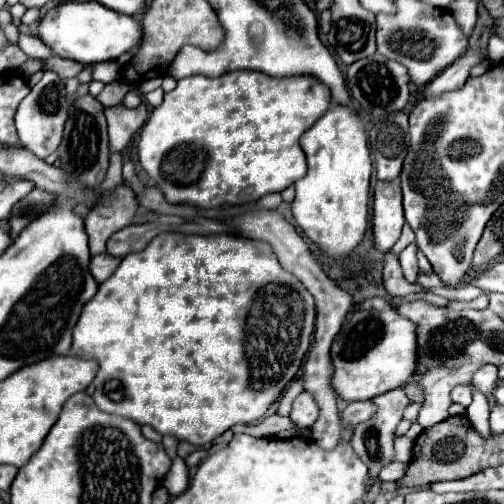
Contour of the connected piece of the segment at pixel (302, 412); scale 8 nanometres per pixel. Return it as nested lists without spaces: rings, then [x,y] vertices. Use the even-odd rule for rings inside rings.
[[[301,393],[295,401],[293,401],[293,409],[291,409],[291,421],[301,427],[301,429],[309,429],[317,417],[319,417],[319,409],[317,403],[313,401],[313,397],[309,397],[309,393]]]

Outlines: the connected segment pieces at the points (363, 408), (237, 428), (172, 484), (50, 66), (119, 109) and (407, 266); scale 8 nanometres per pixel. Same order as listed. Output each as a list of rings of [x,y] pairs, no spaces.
[[[355,401],[355,403],[349,403],[341,417],[345,423],[349,425],[357,425],[357,423],[363,423],[363,421],[369,421],[369,417],[373,417],[377,411],[377,405],[373,401]]]
[[[269,415],[257,425],[251,423],[251,425],[233,425],[231,427],[233,433],[249,433],[255,437],[269,437],[269,435],[277,435],[279,431],[287,431],[287,429],[295,429],[295,425],[289,421],[289,417],[279,417],[279,415]]]
[[[181,457],[173,459],[173,465],[171,465],[167,477],[163,479],[163,485],[167,487],[167,491],[171,495],[179,495],[179,493],[183,493],[187,489],[187,485],[189,485],[189,471],[187,471],[187,465],[185,465],[185,461]]]
[[[52,56],[45,63],[45,70],[56,71],[61,79],[76,77],[84,67],[81,63],[57,56]]]
[[[115,105],[105,109],[107,125],[109,125],[109,151],[121,153],[131,137],[143,127],[147,119],[147,107],[139,105],[135,109],[127,109],[125,105]]]
[[[411,243],[409,247],[405,247],[401,253],[399,253],[399,263],[401,263],[401,269],[403,269],[403,275],[409,283],[417,283],[417,245]]]

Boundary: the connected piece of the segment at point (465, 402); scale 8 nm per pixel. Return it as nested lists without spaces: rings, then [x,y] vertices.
[[[457,385],[457,387],[453,387],[451,399],[453,399],[453,403],[469,407],[471,405],[471,389],[469,389],[469,385]]]

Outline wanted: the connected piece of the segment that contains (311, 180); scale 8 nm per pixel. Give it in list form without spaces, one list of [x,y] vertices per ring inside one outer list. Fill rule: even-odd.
[[[331,105],[331,109],[301,137],[301,147],[307,155],[309,171],[303,179],[295,183],[295,201],[291,203],[293,217],[303,233],[317,243],[321,253],[329,259],[347,259],[357,245],[363,241],[367,231],[369,217],[369,179],[371,179],[371,153],[367,133],[363,129],[361,119],[351,109],[343,109],[341,105]]]

